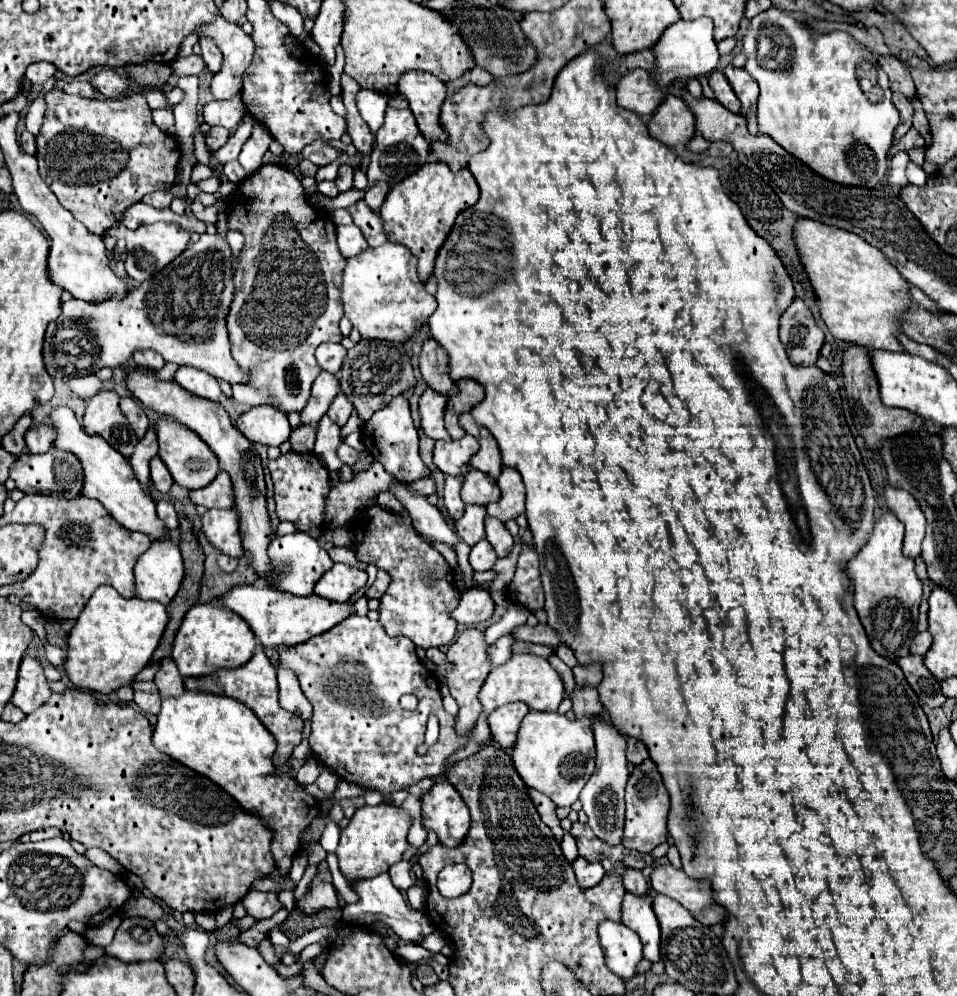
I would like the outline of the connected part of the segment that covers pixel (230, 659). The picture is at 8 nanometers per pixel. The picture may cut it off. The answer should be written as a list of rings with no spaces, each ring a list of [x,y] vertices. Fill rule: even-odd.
[[[195,604],[183,618],[183,624],[173,642],[173,660],[181,672],[181,676],[205,676],[219,668],[239,668],[243,666],[257,646],[255,634],[249,624],[235,616],[225,606],[217,604]]]

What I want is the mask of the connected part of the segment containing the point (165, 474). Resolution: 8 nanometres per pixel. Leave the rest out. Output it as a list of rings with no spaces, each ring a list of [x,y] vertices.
[[[159,456],[151,458],[151,482],[153,482],[153,486],[155,486],[159,492],[163,492],[163,494],[169,492],[169,488],[171,488],[171,484],[173,484],[173,478],[171,478],[169,470],[165,468],[165,464],[161,462]]]

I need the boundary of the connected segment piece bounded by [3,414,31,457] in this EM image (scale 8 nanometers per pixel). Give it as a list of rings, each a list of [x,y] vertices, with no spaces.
[[[23,416],[15,426],[13,430],[9,430],[5,436],[3,436],[3,448],[12,455],[18,457],[23,448],[25,448],[25,440],[23,440],[23,434],[25,430],[31,426],[31,416]]]

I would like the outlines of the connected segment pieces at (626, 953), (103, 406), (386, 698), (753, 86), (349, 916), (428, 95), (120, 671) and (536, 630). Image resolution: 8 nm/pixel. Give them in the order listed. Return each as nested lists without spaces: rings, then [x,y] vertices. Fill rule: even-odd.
[[[603,920],[599,924],[599,940],[605,964],[623,980],[637,976],[637,964],[643,960],[643,944],[639,936],[621,922]]]
[[[101,390],[87,400],[83,426],[85,426],[85,432],[101,436],[125,458],[131,456],[137,444],[137,436],[131,424],[119,412],[119,396],[113,390]]]
[[[351,614],[331,630],[303,644],[297,644],[293,648],[279,648],[279,660],[283,662],[283,666],[291,668],[297,674],[305,698],[313,706],[309,736],[313,756],[321,764],[331,768],[337,778],[355,782],[367,790],[375,790],[383,798],[389,798],[393,792],[405,790],[423,778],[437,778],[445,770],[449,756],[453,756],[459,748],[465,748],[471,740],[471,736],[465,738],[455,732],[455,716],[443,710],[439,682],[435,674],[419,662],[415,644],[405,636],[387,636],[379,620]],[[403,694],[415,694],[419,698],[419,706],[415,712],[407,712],[399,706],[399,698]],[[431,714],[439,718],[441,734],[435,746],[429,746],[421,752],[419,748],[425,744],[425,724]]]
[[[727,66],[723,72],[725,72],[729,84],[733,86],[737,98],[741,100],[741,116],[747,116],[749,108],[753,104],[757,104],[757,98],[759,98],[757,82],[745,72],[745,68],[731,68],[731,66]]]
[[[388,872],[379,874],[375,878],[363,878],[363,880],[351,882],[351,888],[357,892],[359,900],[353,902],[353,904],[347,904],[343,908],[343,920],[345,922],[349,922],[349,924],[361,924],[361,926],[369,926],[369,924],[381,922],[389,930],[393,930],[401,940],[415,942],[415,944],[419,944],[423,936],[427,936],[427,934],[431,934],[435,930],[433,922],[429,920],[429,916],[425,912],[411,910],[407,906],[407,902],[403,900],[401,892],[393,886]]]
[[[411,70],[403,72],[397,90],[409,100],[409,108],[425,140],[443,140],[445,132],[439,128],[439,108],[445,100],[445,84],[431,72]]]
[[[107,584],[99,586],[69,634],[65,670],[71,682],[79,688],[91,688],[103,694],[131,684],[133,676],[151,662],[167,622],[169,616],[163,604],[139,600],[137,596],[123,598]]]
[[[537,624],[537,626],[519,626],[513,630],[513,636],[517,640],[525,640],[525,642],[535,642],[535,644],[547,644],[551,648],[559,648],[563,646],[561,636],[547,624]]]

